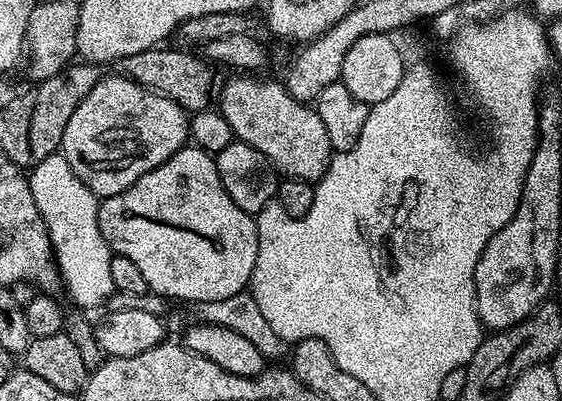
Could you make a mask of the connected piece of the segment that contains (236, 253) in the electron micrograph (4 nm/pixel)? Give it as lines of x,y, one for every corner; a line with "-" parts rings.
196,146
180,148
167,162
155,166
147,174
143,174
127,190
123,190
114,196
106,196
99,203
99,230
103,230
103,238
107,238
109,247
118,256
131,258
135,267
143,274
150,293
157,293
163,297
173,300
189,300
193,304
201,302
219,302
220,299
230,298
233,294
239,294
250,287
253,271
255,270
255,258
257,257
257,222
250,213
239,210
235,202
231,202
231,194
223,190
223,182
219,182
219,170
216,159
210,153

